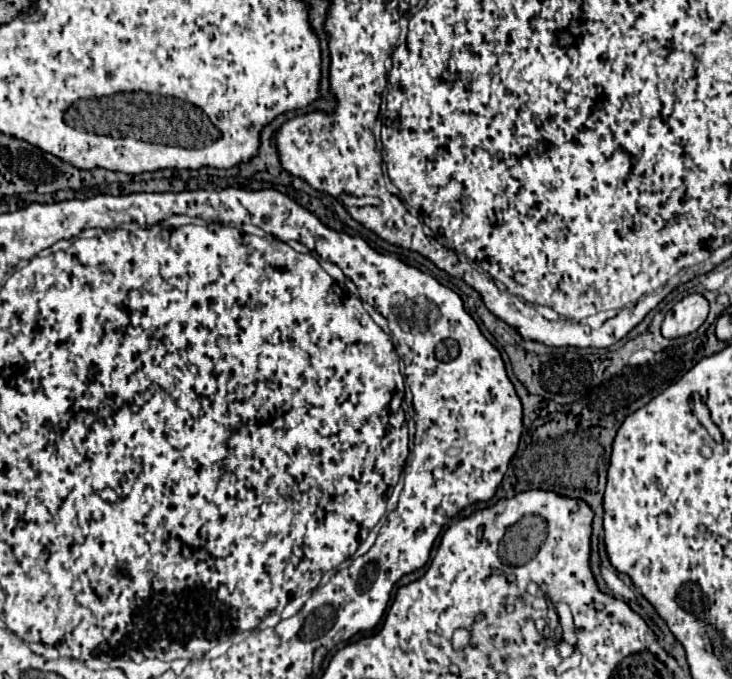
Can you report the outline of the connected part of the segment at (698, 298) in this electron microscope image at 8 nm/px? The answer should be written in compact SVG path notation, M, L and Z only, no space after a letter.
M691 293L683 297L679 303L675 303L673 317L663 319L661 333L667 339L685 337L697 331L707 319L707 315L709 315L709 301L699 293Z

